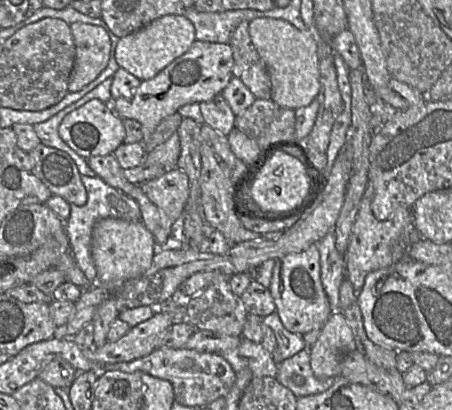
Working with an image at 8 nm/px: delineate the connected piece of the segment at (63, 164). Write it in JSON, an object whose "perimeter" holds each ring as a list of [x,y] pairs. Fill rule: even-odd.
{"perimeter":[[[40,143],[29,152],[33,173],[51,191],[71,205],[86,203],[87,193],[82,175],[70,155],[62,150]]]}

